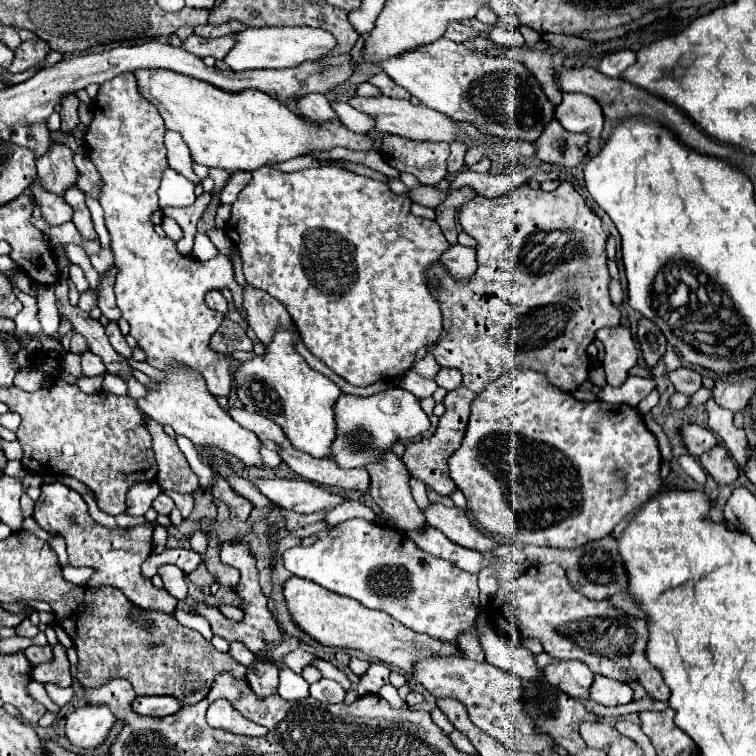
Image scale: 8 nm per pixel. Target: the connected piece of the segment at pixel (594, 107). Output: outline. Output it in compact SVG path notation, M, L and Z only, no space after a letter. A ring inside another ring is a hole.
M564 94L562 104L556 110L556 120L568 132L584 132L590 138L600 138L604 126L604 114L600 104L584 94Z

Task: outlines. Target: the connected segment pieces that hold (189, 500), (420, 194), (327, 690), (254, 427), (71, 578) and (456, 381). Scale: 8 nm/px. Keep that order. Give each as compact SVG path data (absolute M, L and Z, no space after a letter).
M166 492L166 494L170 494L170 498L174 500L176 508L182 512L182 516L188 518L192 508L194 508L194 496L192 494L180 494L180 492Z
M420 186L416 190L410 190L410 198L422 206L436 208L440 204L440 196L448 196L448 192L446 190L434 190L428 186Z
M322 678L320 682L310 686L310 696L320 702L340 702L340 700L344 700L346 692L338 682Z
M228 408L228 414L244 428L250 428L260 442L274 442L282 444L286 440L284 432L280 426L276 426L272 420L262 418L260 414L250 414L244 408Z
M66 564L66 566L62 568L62 576L64 576L68 582L76 584L76 586L86 586L86 582L88 582L88 578L90 578L92 574L94 574L92 568L74 568L74 566L70 566L70 564Z
M438 370L434 380L438 386L442 386L446 390L456 390L462 384L462 374L460 374L460 370Z

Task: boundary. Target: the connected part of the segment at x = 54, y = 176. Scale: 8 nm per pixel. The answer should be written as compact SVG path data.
M52 144L52 150L48 156L42 156L36 160L38 180L44 186L44 190L64 196L68 188L76 186L78 172L72 162L72 150L64 144Z

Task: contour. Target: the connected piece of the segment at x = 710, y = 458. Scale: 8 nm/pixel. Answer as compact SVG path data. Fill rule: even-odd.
M720 444L714 446L712 450L704 452L700 456L700 464L714 478L714 482L718 486L728 486L728 484L736 482L736 478L738 478L736 462L730 458L728 450L724 446L720 446Z

